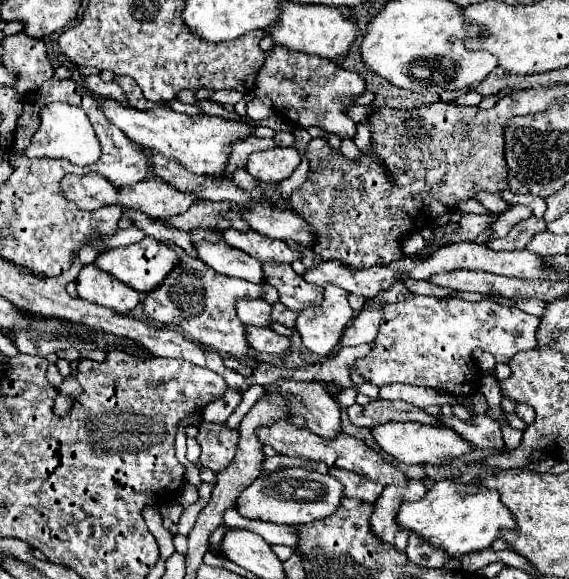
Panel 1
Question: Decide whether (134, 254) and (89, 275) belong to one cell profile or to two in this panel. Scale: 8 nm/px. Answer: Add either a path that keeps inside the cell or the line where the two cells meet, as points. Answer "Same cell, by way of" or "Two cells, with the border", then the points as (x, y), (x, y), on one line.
Two cells, with the border (94, 263), (100, 270), (112, 274), (119, 281), (124, 282), (131, 289), (137, 290), (143, 296)

